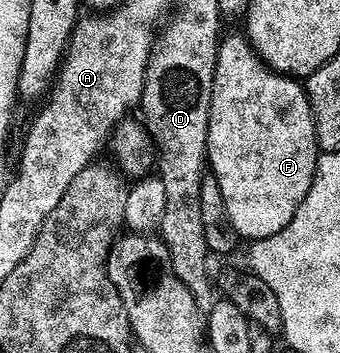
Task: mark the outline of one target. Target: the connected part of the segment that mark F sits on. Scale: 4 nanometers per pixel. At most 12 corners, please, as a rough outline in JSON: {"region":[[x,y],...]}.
{"region":[[218,45],[206,158],[228,221],[267,239],[319,154],[297,78]]}

